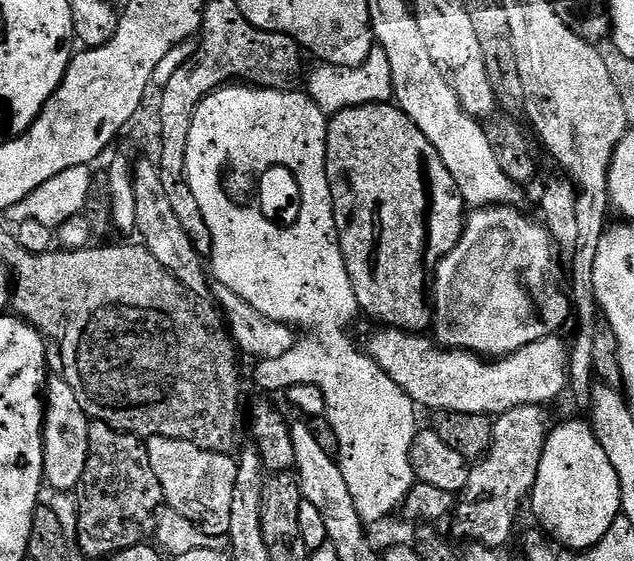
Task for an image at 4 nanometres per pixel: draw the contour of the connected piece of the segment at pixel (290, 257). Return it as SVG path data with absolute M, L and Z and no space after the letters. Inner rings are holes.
M295 89L295 123L307 123L307 139L299 143L299 155L295 155L299 180L294 186L297 188L297 195L299 191L297 206L303 210L303 219L296 219L299 227L295 227L295 231L271 227L271 223L263 223L263 219L259 219L255 211L239 211L239 207L231 207L231 203L227 203L227 187L219 187L219 183L223 183L223 179L219 179L219 171L199 171L199 175L185 175L185 183L200 207L211 239L219 239L219 243L210 243L209 247L219 247L223 255L235 255L231 247L247 247L247 251L255 251L255 255L263 259L263 271L255 271L255 279L271 279L271 283L263 283L263 287L251 287L251 291L255 291L251 299L263 299L263 303L254 303L253 309L257 309L257 313L267 319L286 323L302 334L303 331L307 334L304 339L302 336L296 342L293 349L289 349L289 353L276 359L262 360L255 375L267 391L285 391L293 386L305 384L321 389L327 407L325 419L328 419L339 443L337 462L345 477L345 485L349 487L359 518L364 524L371 525L378 519L385 518L394 507L396 510L417 481L411 464L411 446L417 430L417 404L375 364L366 350L359 348L358 351L354 341L346 335L355 314L358 316L361 308L351 284L351 275L343 260L343 251L339 247L339 237L335 229L335 207L331 203L331 186L327 180L328 122L328 116L323 114L310 95ZM275 259L283 259L283 263L275 267Z

